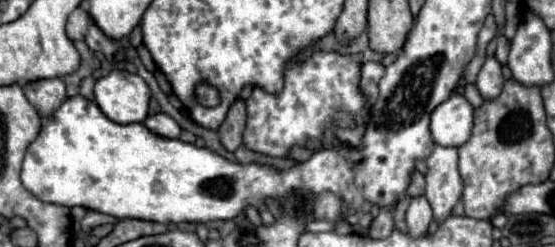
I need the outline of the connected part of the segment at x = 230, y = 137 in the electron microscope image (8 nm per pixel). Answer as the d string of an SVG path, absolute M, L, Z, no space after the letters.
M239 97L233 101L227 119L219 127L219 139L227 151L235 151L243 145L243 129L245 129L245 101Z

